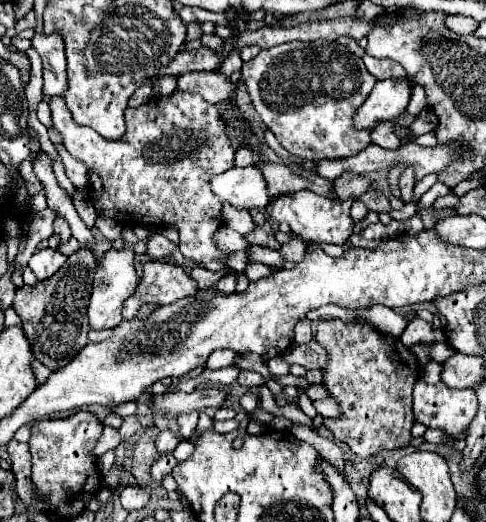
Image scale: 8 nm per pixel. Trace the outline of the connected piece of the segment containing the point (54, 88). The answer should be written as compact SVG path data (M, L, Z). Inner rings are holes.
M35 35L31 43L43 59L43 95L63 95L67 85L67 59L61 37Z

